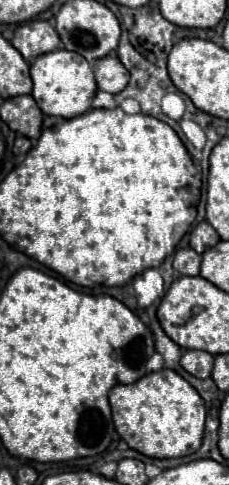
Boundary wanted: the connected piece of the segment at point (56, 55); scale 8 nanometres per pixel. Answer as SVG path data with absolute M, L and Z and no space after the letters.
M54 49L50 53L38 55L30 67L30 75L34 81L34 89L32 89L34 101L38 103L42 113L54 117L66 119L86 113L92 107L92 97L98 91L90 63L82 55L66 49Z

